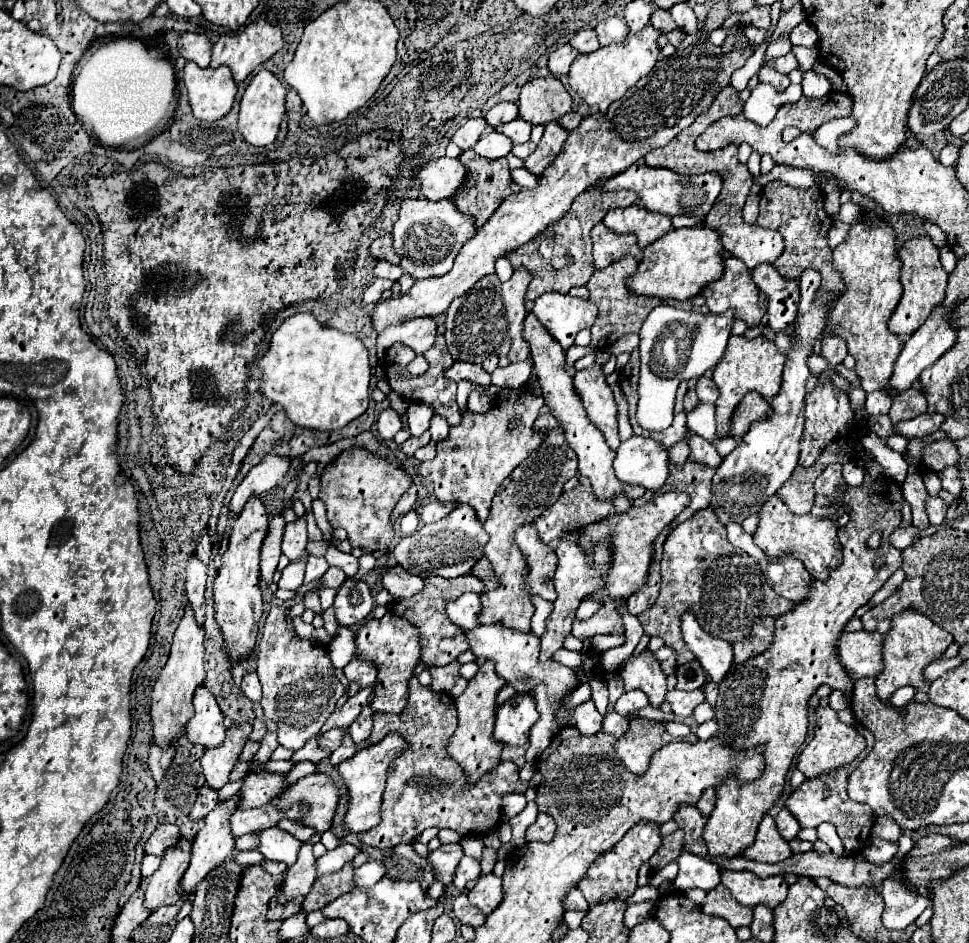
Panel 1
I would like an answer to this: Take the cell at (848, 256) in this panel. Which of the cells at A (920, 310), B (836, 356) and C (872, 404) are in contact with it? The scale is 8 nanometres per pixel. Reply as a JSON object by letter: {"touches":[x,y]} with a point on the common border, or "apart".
{"A":{"touches":[900,296]},"B":{"touches":[841,338]},"C":{"touches":[873,391]}}

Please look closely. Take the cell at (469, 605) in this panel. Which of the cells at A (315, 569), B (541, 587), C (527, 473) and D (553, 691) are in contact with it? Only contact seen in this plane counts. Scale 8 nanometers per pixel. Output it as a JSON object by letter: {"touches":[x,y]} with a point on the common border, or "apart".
{"A":"apart","B":"apart","C":{"touches":[479,609]},"D":{"touches":[471,627]}}

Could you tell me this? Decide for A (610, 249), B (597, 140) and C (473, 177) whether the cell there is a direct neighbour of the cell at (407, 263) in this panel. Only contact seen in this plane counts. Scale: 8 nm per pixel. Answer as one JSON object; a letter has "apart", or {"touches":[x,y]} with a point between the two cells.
{"A":"apart","B":{"touches":[453,261]},"C":{"touches":[463,212]}}

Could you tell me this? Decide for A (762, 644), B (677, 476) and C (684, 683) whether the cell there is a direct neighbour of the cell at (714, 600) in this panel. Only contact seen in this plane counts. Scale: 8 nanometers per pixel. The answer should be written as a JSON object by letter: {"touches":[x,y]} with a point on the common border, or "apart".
{"A":{"touches":[750,628]},"B":{"touches":[693,513]},"C":{"touches":[685,661]}}

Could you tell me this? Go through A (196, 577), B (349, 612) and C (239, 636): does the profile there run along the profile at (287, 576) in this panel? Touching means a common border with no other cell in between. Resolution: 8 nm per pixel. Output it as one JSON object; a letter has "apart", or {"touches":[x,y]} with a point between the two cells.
{"A":"apart","B":"apart","C":"apart"}

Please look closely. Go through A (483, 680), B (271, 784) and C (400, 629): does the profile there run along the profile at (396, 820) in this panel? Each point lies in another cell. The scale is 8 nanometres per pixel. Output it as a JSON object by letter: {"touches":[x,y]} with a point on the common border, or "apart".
{"A":{"touches":[453,759]},"B":"apart","C":{"touches":[404,706]}}

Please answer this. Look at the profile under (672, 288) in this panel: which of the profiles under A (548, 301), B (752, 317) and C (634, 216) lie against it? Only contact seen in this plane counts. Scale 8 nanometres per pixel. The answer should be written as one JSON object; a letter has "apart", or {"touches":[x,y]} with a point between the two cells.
{"A":"apart","B":{"touches":[719,277]},"C":{"touches":[658,238]}}

